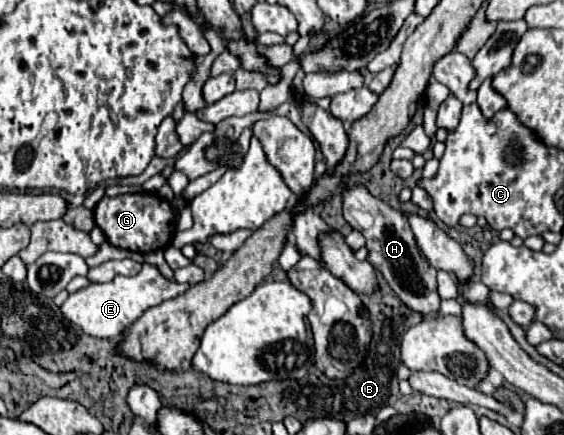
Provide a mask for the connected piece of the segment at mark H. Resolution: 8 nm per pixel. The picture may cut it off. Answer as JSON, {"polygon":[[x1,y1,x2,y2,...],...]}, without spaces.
{"polygon":[[363,186,351,188,343,194,343,214,345,220,359,230,367,240,369,256,367,260,385,276,395,294,415,312,423,316,439,312,439,294,437,294,437,270,423,258,415,244,415,234,411,232,409,220,399,210,393,210,383,200,371,196]]}

